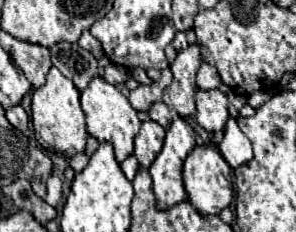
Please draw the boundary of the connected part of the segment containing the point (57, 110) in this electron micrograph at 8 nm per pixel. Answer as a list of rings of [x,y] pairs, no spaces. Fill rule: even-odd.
[[[51,68],[47,74],[47,82],[41,88],[33,90],[31,100],[33,100],[31,122],[33,122],[35,138],[45,150],[59,152],[65,158],[71,158],[79,152],[85,152],[85,140],[87,140],[85,114],[79,104],[79,90],[75,88],[75,84],[67,76],[63,76],[57,68]]]

